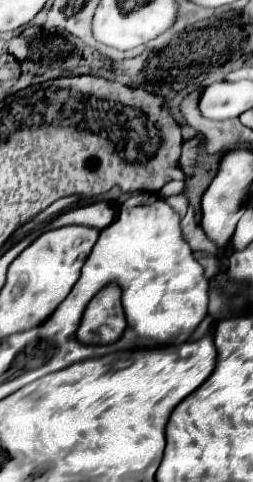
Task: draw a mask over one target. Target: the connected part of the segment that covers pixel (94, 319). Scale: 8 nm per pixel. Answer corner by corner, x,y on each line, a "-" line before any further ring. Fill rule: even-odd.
117,283
105,285
87,305
83,323
79,327
81,343
115,343
127,329
125,311
121,303
121,287

